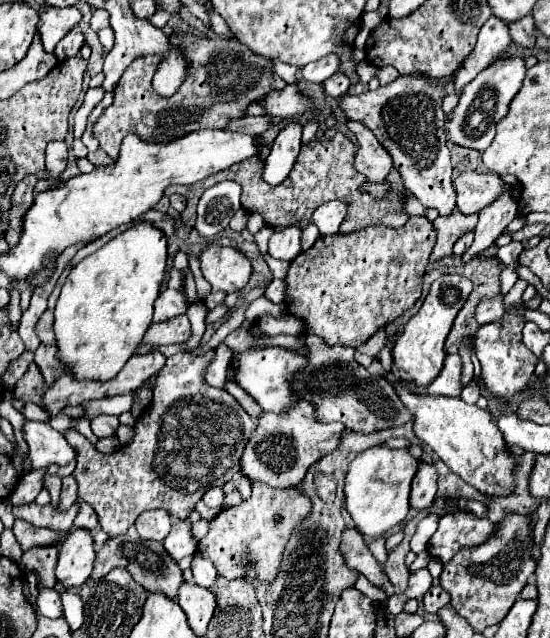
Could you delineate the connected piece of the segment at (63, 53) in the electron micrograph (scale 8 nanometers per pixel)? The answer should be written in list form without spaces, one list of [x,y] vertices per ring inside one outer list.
[[[75,27],[69,35],[65,35],[65,37],[57,43],[57,47],[55,47],[55,55],[57,55],[59,61],[71,59],[71,57],[75,57],[75,55],[79,53],[81,45],[83,45],[83,33],[81,33],[79,27]]]

